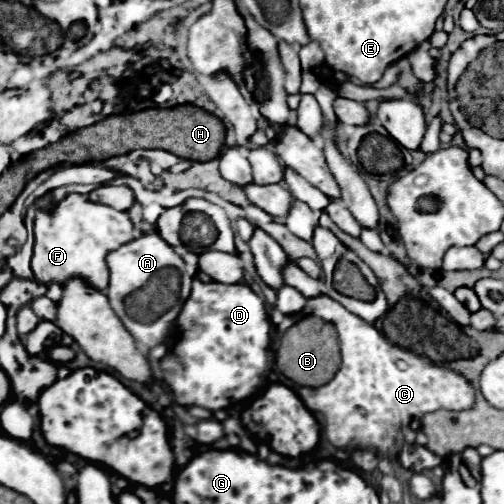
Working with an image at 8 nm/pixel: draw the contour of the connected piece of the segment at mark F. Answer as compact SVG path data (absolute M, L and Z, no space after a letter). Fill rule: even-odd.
M69 195L55 211L37 213L35 217L35 249L31 269L39 283L51 281L65 283L71 277L83 277L95 289L109 285L109 269L105 263L107 253L119 249L133 239L133 223L127 211L91 203L85 195Z

